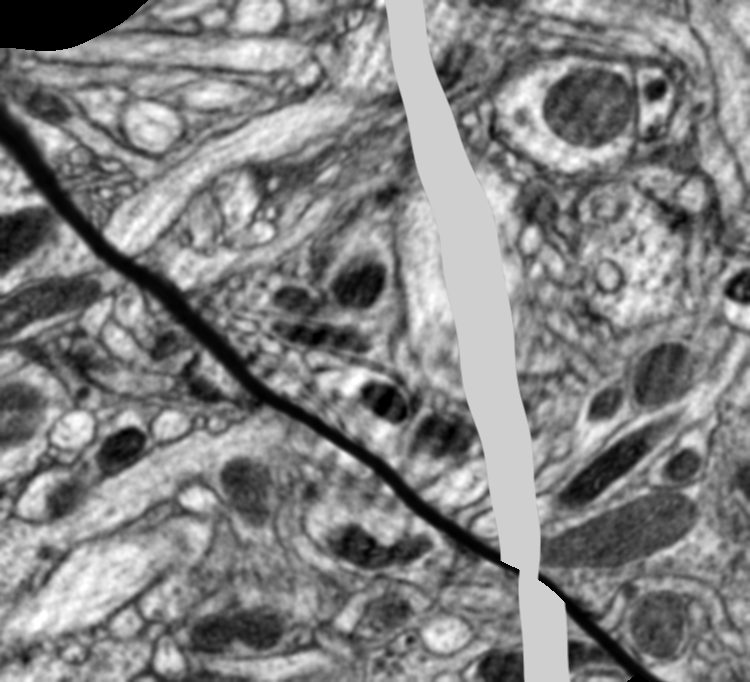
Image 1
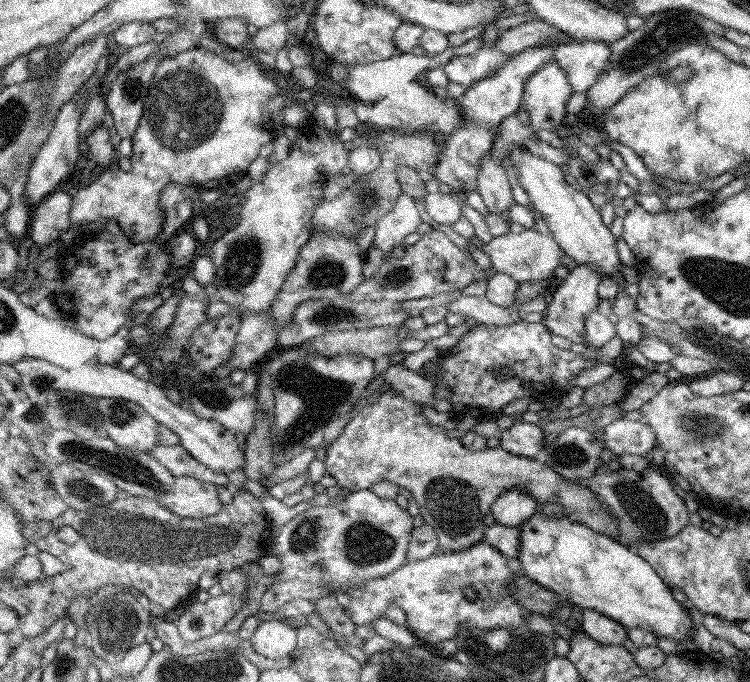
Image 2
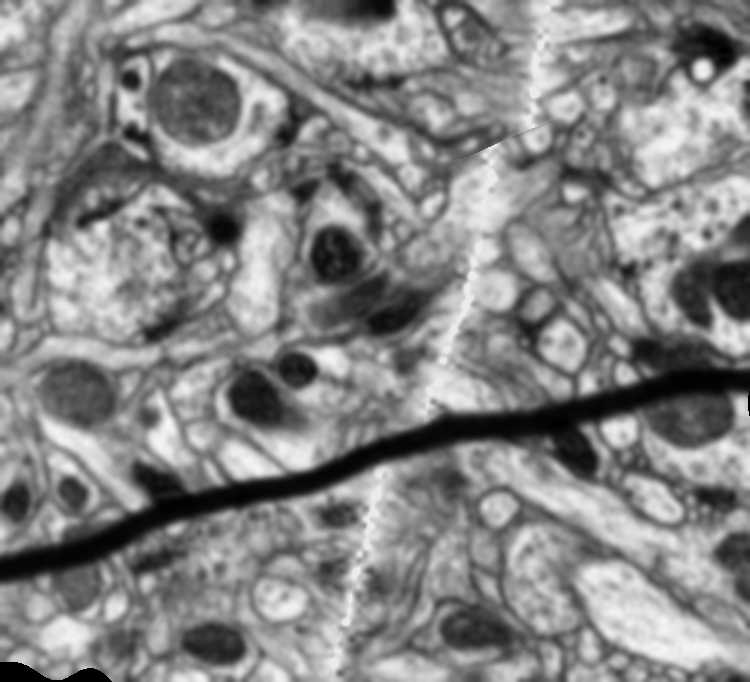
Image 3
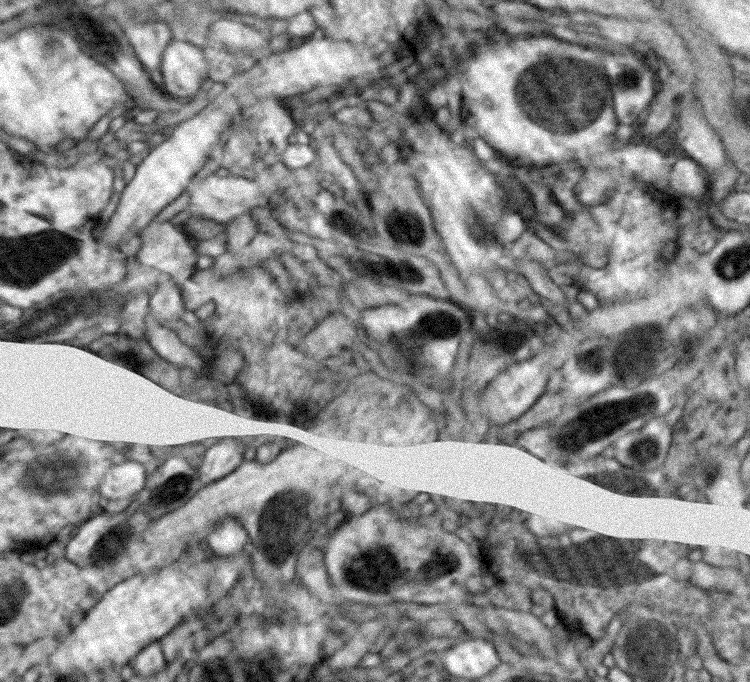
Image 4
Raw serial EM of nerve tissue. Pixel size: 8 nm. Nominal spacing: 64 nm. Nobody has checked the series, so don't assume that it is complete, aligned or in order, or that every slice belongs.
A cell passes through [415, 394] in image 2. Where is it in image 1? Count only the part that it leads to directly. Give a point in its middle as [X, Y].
[286, 385]

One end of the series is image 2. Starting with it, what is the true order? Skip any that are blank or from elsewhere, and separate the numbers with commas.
2, 4, 1, 3

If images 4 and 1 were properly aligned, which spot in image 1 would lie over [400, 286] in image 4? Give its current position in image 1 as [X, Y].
[344, 353]

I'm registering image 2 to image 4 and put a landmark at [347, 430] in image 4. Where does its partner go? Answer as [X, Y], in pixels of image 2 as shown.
[406, 443]

